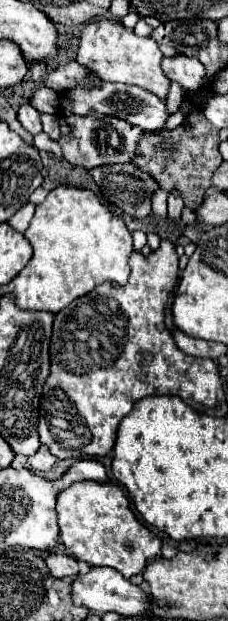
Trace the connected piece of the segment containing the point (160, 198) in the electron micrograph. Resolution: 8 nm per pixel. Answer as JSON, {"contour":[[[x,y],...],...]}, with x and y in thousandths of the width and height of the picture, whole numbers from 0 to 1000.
{"contour":[[[684,304],[675,314],[667,314],[667,343],[702,353],[728,353],[728,317],[737,311],[719,304]]]}

